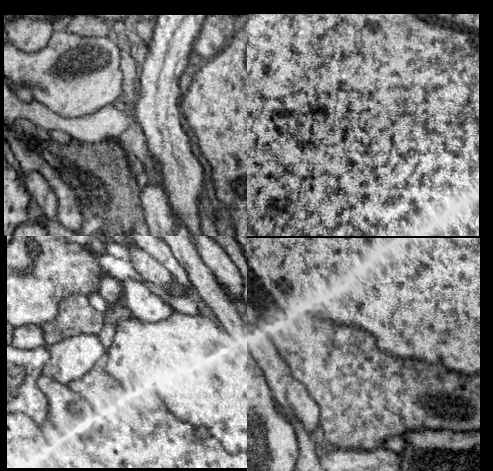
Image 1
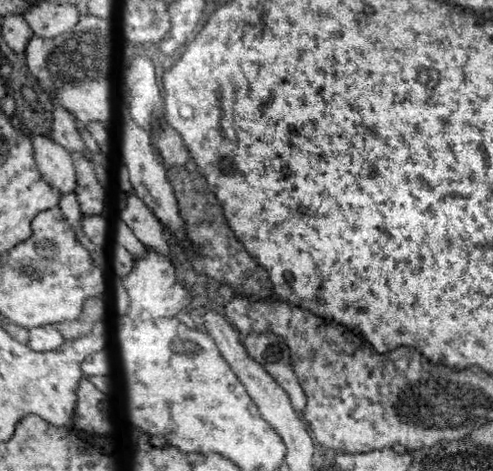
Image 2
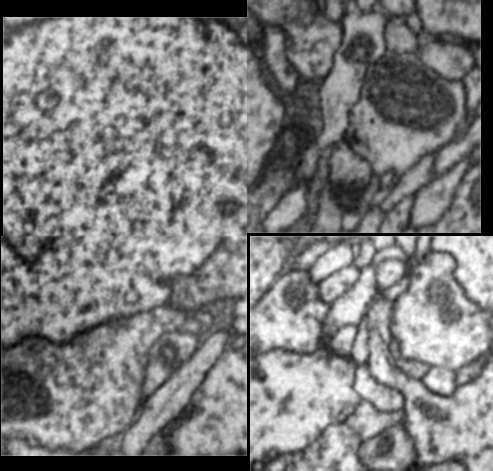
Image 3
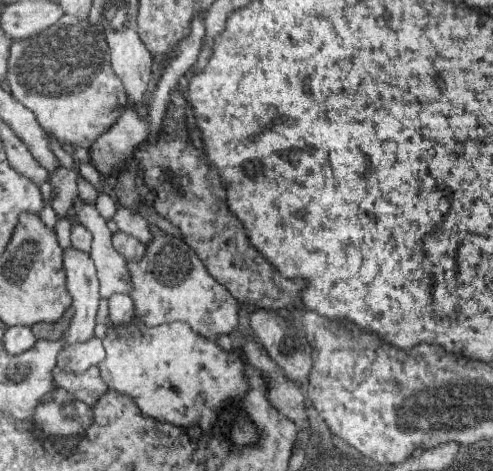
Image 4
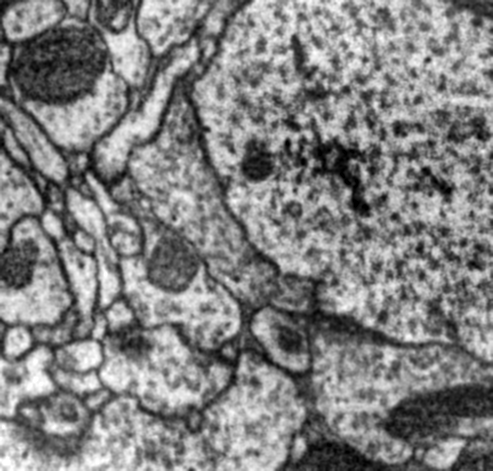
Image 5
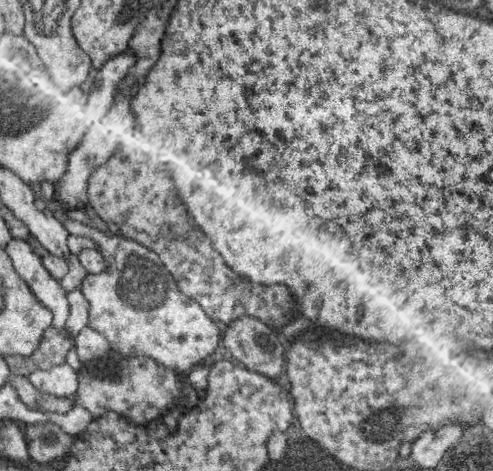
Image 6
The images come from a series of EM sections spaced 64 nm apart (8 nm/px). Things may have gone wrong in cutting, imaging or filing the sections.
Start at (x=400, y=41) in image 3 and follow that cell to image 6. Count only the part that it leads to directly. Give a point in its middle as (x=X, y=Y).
(x=6, y=2)

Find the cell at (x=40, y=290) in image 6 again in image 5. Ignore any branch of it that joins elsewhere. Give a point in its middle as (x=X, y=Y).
(x=81, y=268)

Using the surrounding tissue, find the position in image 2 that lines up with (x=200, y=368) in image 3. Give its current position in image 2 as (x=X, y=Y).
(x=236, y=361)

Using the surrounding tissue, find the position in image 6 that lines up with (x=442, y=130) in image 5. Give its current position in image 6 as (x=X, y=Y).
(x=386, y=117)

